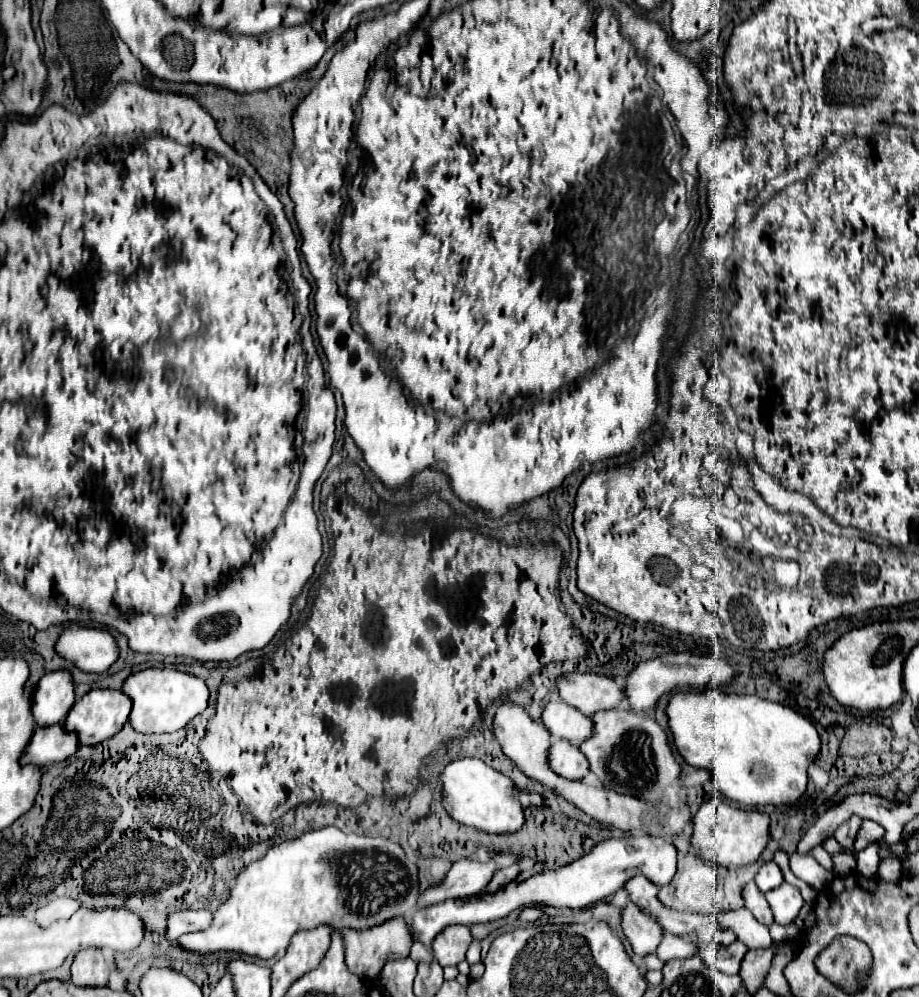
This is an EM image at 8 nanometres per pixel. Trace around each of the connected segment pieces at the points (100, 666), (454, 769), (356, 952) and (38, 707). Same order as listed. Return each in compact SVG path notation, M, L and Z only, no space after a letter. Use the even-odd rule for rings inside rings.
M64 627L54 649L62 659L86 673L104 673L118 659L116 639L104 629Z
M458 759L452 761L444 771L442 771L442 783L444 783L444 807L446 811L462 825L470 825L476 827L484 833L514 833L524 825L524 809L518 801L518 787L514 785L514 781L510 777L506 777L504 773L488 767L484 761L480 759Z
M404 917L388 919L366 931L346 929L346 931L342 931L342 935L346 937L346 965L354 975L362 977L364 981L374 981L386 963L396 961L396 959L406 959L412 943L414 943L412 929Z
M52 671L52 673L44 673L42 679L38 681L38 687L32 695L32 715L38 727L46 727L46 725L56 725L62 723L66 719L68 709L74 705L74 683L68 671Z

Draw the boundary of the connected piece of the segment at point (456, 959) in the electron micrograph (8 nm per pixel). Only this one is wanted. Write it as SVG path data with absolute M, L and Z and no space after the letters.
M448 925L438 933L432 941L434 959L446 967L446 965L458 965L466 959L466 951L472 943L470 929L466 925Z

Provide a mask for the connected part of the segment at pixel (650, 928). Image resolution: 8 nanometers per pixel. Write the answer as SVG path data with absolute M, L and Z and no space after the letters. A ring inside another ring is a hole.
M626 901L622 907L622 929L638 957L654 953L664 937L664 931L654 921L654 917L638 911L632 901Z

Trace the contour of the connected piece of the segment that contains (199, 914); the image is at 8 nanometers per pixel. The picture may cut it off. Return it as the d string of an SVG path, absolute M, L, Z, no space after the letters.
M172 911L166 919L166 941L174 941L178 935L206 929L210 925L210 911Z

